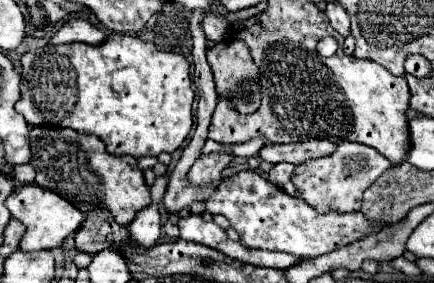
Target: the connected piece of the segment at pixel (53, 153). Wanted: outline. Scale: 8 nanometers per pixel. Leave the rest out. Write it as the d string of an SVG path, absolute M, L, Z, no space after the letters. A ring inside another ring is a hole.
M31 128L31 166L37 170L35 184L53 190L81 212L107 208L121 226L129 226L141 208L151 204L137 160L131 156L111 156L97 136L77 136L69 128Z

